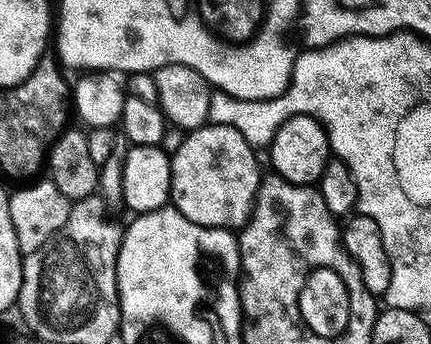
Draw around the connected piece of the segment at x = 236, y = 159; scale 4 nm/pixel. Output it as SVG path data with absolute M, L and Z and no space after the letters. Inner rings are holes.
M213 121L200 126L197 130L189 130L182 140L182 148L170 155L172 159L172 196L171 205L175 206L186 220L194 220L199 226L218 226L221 228L240 228L252 214L252 205L260 187L262 171L255 160L255 152L238 132L238 128L229 126L227 121Z

